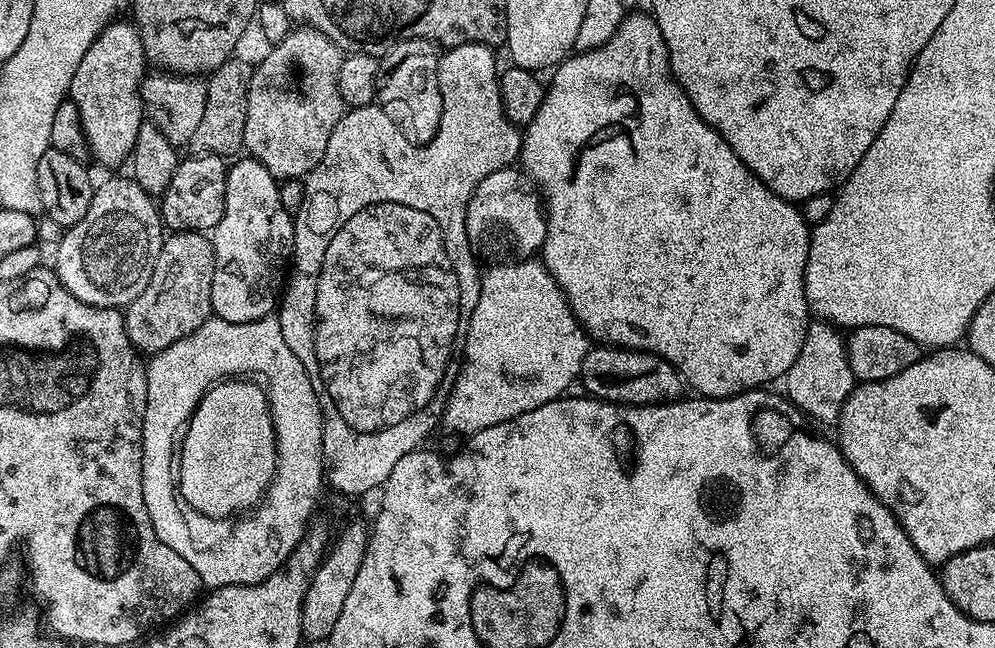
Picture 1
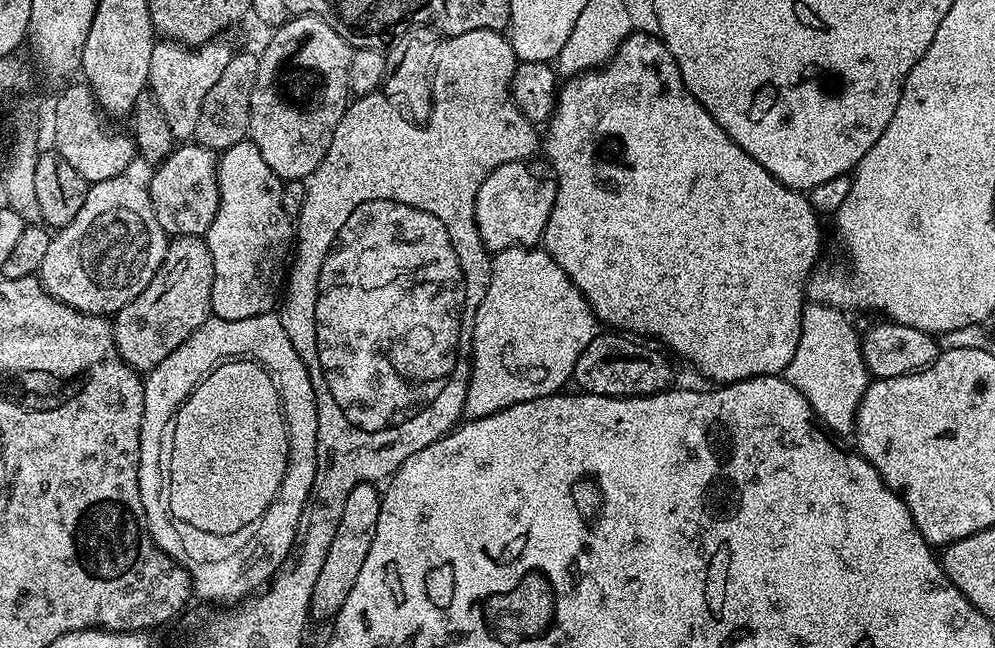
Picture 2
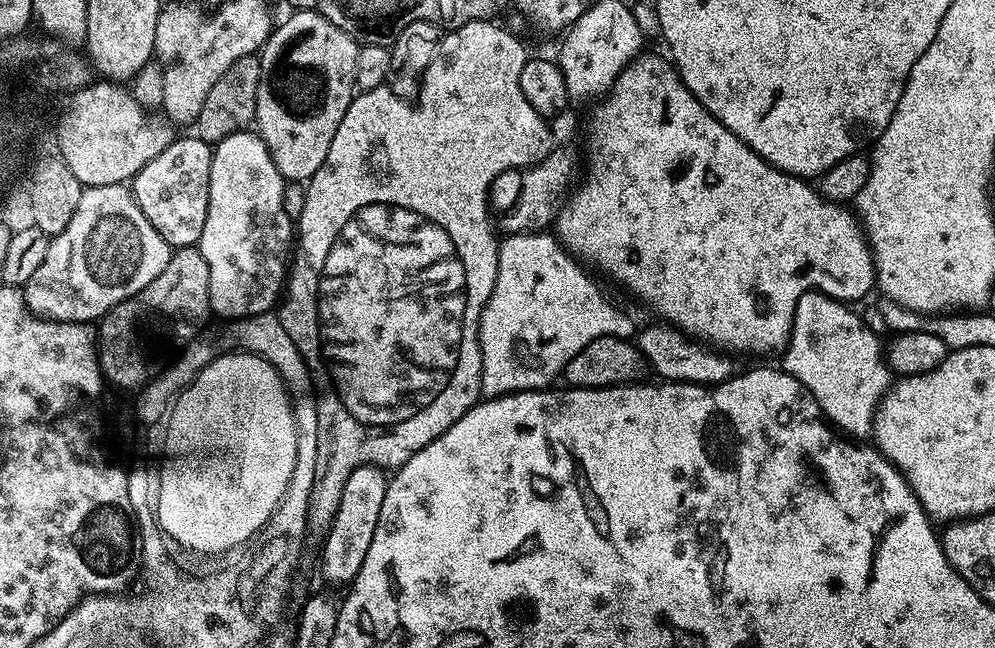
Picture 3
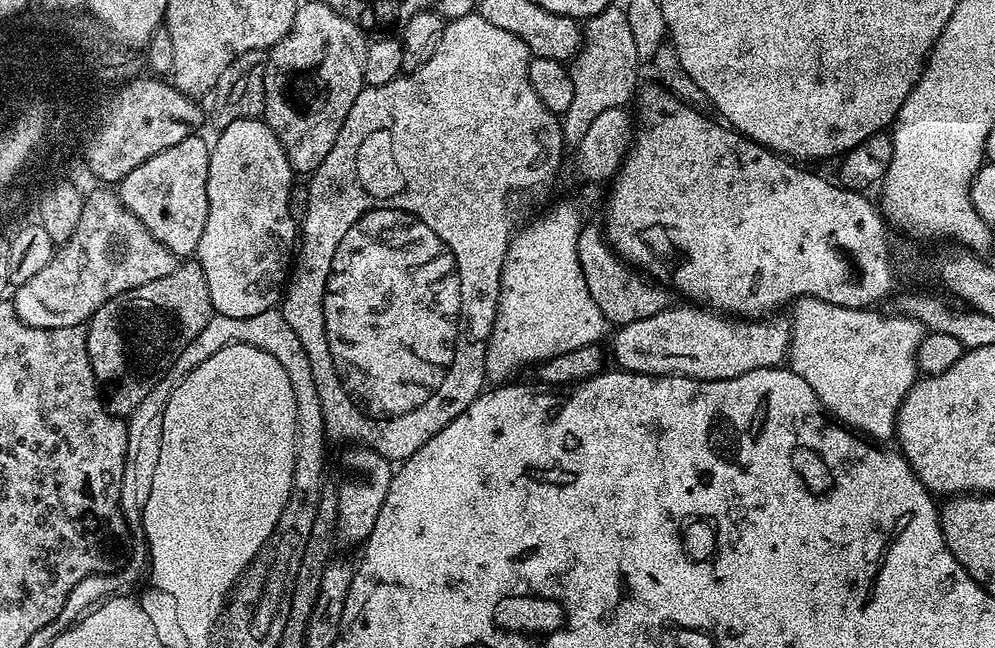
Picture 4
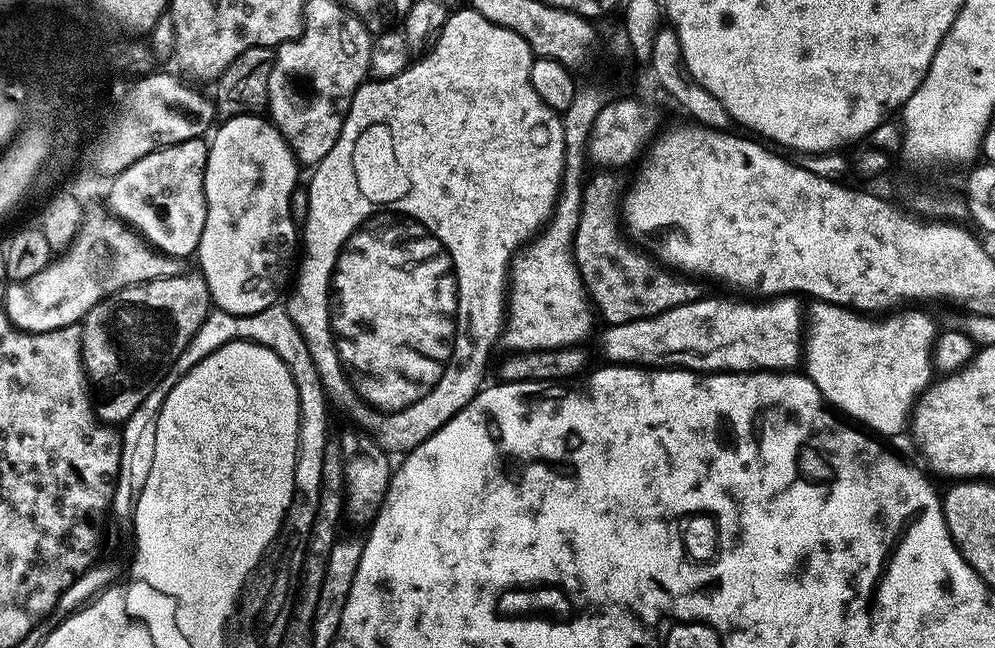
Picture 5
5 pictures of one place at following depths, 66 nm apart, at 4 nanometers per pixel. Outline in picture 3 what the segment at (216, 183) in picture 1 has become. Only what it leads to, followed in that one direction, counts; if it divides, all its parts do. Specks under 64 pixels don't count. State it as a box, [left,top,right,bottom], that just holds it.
[130,134,213,249]

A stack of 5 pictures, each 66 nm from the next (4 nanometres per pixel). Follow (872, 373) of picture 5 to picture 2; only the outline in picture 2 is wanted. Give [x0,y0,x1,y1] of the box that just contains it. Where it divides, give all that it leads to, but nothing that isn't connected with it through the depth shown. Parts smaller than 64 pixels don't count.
[784,303,870,435]

